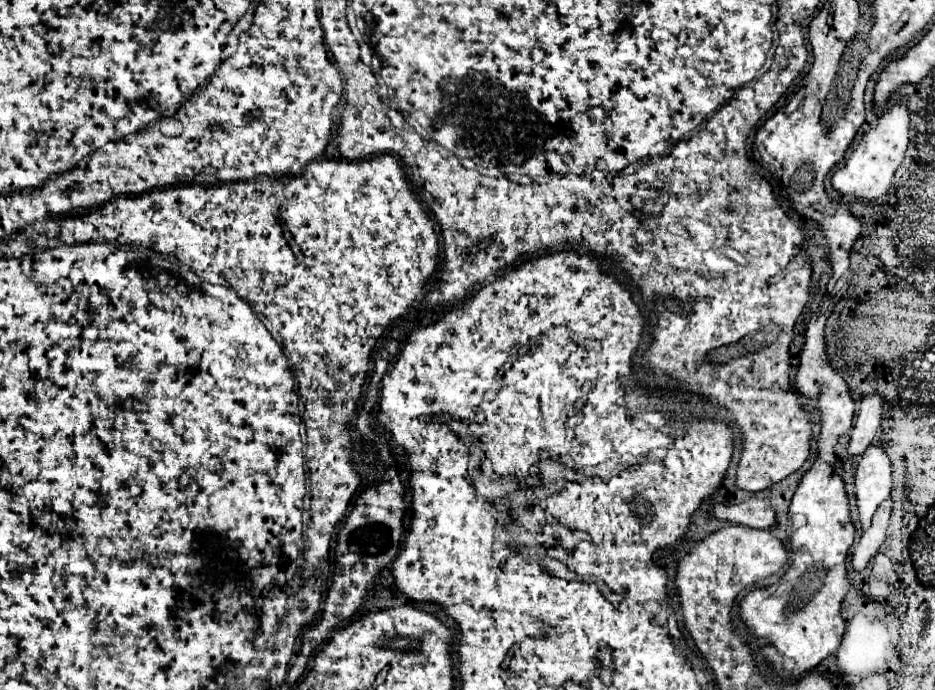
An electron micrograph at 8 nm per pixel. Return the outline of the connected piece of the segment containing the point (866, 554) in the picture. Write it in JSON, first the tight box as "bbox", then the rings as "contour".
{"bbox":[853,498,893,572],"contour":[[[887,498],[875,512],[871,528],[867,528],[859,540],[859,544],[853,550],[853,568],[857,572],[865,570],[865,566],[871,562],[871,558],[877,554],[879,546],[883,544],[883,540],[887,538],[887,524],[889,524],[889,516],[891,516],[891,508],[893,508],[893,500]]]}

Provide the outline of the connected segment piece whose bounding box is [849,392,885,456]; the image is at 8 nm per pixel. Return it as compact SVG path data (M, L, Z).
M871 392L863 398L863 406L851 428L851 442L849 442L851 456L863 454L867 446L873 442L883 418L883 402L885 398L879 392Z

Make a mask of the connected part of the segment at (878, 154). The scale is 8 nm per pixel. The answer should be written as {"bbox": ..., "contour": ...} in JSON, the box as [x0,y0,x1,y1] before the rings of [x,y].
{"bbox":[833,100,909,200],"contour":[[[891,100],[887,108],[881,112],[877,122],[863,134],[857,148],[851,152],[849,160],[833,174],[833,188],[841,194],[863,198],[863,200],[877,200],[879,196],[887,194],[891,188],[891,180],[895,170],[899,168],[903,154],[909,144],[909,112],[905,100]]]}

